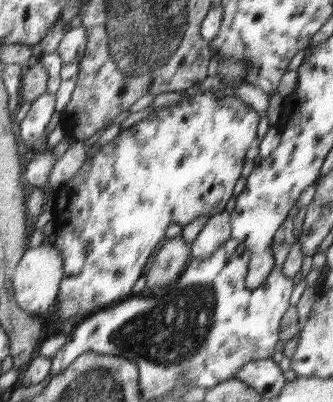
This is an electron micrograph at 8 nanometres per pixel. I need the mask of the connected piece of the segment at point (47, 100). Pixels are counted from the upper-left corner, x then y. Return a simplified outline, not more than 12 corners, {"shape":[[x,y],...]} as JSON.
{"shape":[[54,94],[31,102],[20,122],[23,148],[43,136],[54,114]]}

